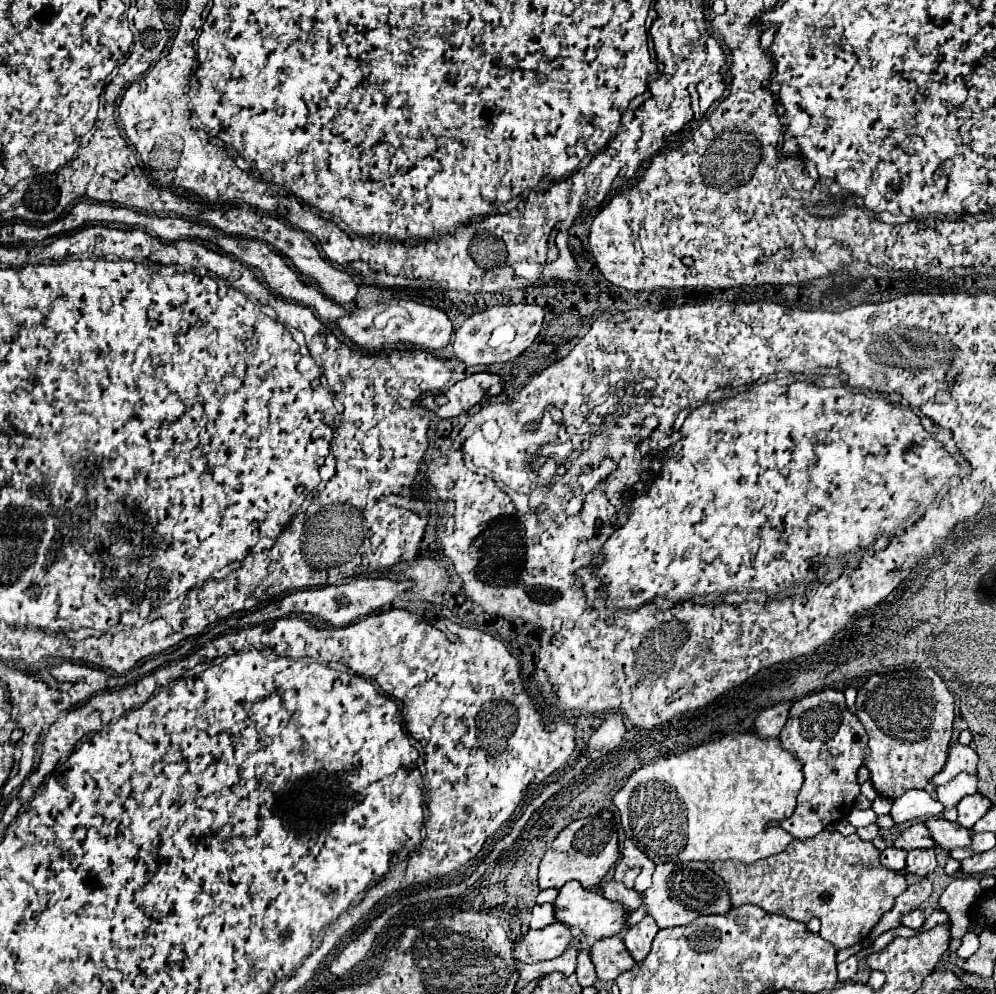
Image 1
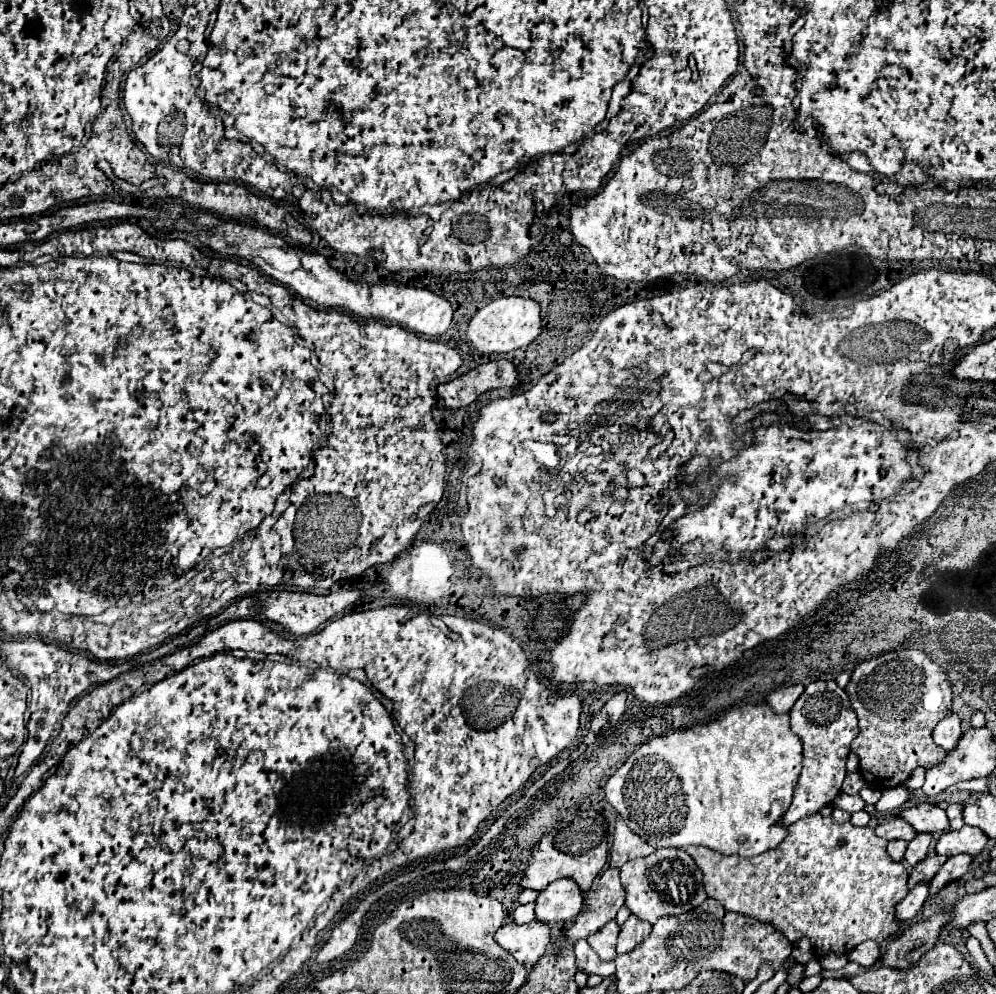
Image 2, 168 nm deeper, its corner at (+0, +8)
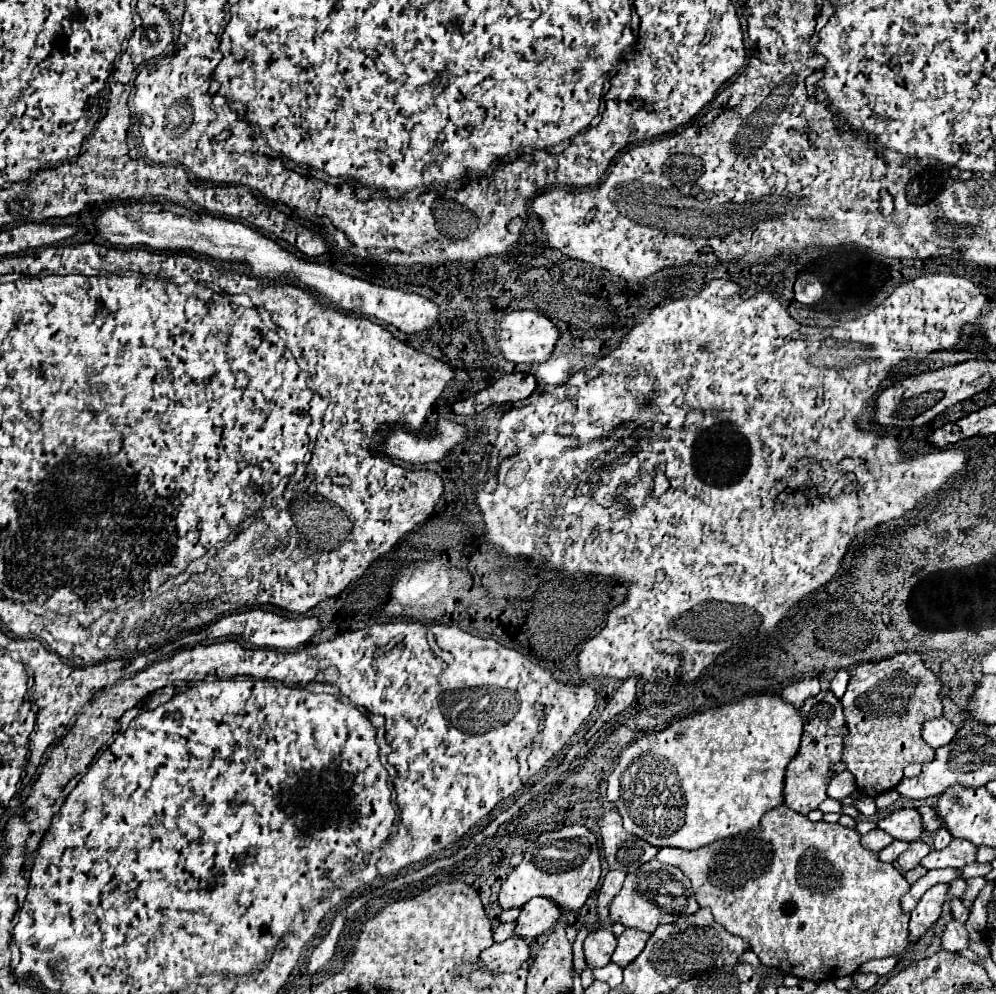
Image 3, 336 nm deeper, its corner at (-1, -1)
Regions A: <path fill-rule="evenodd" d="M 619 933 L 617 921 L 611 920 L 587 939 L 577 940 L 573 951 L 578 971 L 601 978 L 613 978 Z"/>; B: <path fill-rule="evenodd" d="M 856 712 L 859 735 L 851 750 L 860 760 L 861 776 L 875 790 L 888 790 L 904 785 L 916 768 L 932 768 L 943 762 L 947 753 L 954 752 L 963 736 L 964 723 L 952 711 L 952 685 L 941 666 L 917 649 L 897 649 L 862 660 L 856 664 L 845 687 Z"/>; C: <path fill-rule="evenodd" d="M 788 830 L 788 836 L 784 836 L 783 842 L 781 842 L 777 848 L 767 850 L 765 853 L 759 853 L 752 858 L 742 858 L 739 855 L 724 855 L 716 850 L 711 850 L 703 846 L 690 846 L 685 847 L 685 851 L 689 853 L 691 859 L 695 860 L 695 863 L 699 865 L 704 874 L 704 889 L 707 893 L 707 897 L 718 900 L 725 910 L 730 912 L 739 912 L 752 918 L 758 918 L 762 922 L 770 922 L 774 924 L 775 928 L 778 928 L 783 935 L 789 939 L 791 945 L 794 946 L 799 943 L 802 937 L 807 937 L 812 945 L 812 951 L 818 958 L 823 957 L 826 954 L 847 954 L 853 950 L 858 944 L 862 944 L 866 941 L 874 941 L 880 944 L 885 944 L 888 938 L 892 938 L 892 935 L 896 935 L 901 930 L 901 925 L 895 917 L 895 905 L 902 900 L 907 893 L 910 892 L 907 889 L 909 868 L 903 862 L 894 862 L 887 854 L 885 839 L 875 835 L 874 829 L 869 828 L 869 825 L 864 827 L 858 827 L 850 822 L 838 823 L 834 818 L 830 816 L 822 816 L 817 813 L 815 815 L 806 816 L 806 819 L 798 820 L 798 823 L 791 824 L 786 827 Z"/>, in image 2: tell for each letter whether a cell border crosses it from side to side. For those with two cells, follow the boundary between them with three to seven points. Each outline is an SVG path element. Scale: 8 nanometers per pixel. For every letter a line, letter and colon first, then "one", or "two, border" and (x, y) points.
A: two, border (586, 939), (588, 945), (601, 959), (613, 961)
B: two, border (953, 714), (943, 718), (932, 730), (932, 739), (947, 752)
C: one

